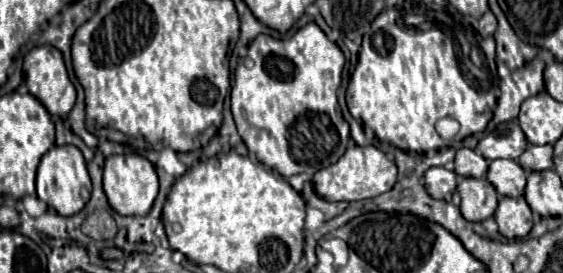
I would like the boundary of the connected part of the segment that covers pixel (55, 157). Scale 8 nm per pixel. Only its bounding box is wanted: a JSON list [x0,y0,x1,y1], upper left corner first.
[36,146,92,216]

